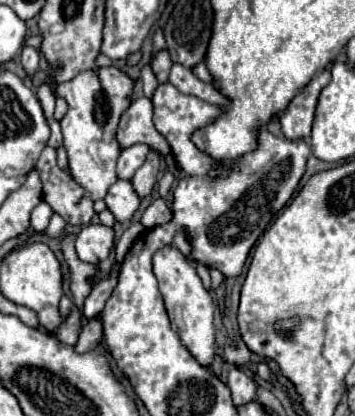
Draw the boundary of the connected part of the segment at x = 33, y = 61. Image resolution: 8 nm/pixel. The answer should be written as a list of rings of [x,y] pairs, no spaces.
[[[23,47],[23,51],[21,51],[21,65],[23,65],[25,73],[29,77],[33,77],[37,73],[37,69],[39,69],[39,51],[33,49],[33,47]]]

